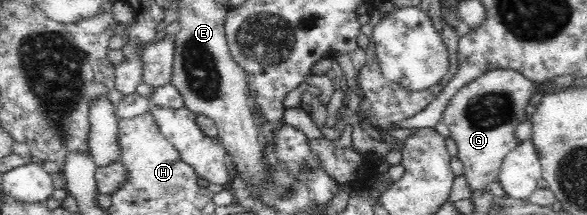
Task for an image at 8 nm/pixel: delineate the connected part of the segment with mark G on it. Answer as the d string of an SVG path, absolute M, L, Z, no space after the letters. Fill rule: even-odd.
M493 69L460 87L454 97L450 99L450 103L446 105L446 109L442 113L442 121L451 131L451 137L458 149L457 157L463 163L463 175L466 177L469 187L472 187L472 191L485 191L490 183L497 180L503 159L517 146L516 136L514 136L516 125L530 117L531 107L528 105L528 99L536 91L542 90L522 73L513 69Z

